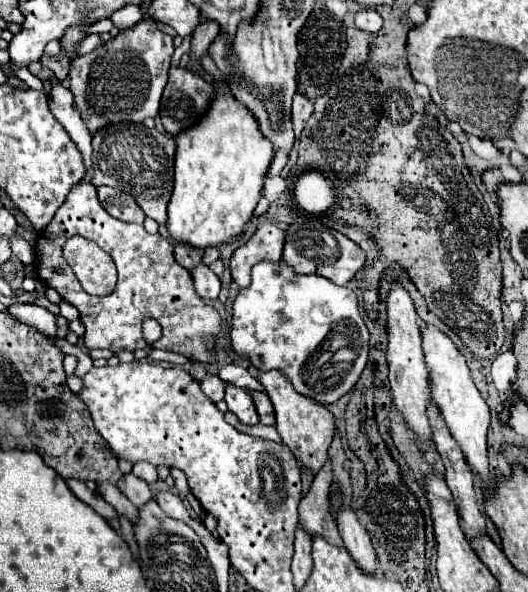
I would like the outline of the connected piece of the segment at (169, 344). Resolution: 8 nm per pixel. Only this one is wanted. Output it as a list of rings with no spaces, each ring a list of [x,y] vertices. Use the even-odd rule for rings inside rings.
[[[80,182],[76,184],[66,202],[58,208],[54,220],[50,222],[48,226],[48,232],[44,230],[40,236],[38,236],[38,244],[36,244],[36,270],[38,270],[38,278],[42,282],[46,282],[48,286],[56,288],[58,294],[70,302],[72,306],[78,308],[80,312],[80,320],[82,324],[86,326],[86,334],[84,334],[84,344],[92,350],[92,348],[108,348],[112,352],[124,348],[124,350],[136,350],[136,348],[146,348],[146,340],[142,338],[142,320],[144,318],[154,318],[160,322],[162,326],[162,338],[156,340],[152,344],[152,348],[160,348],[160,350],[170,350],[170,352],[178,352],[182,356],[186,356],[188,360],[194,360],[194,362],[202,362],[202,364],[212,364],[216,360],[216,350],[208,348],[206,346],[206,340],[208,338],[214,338],[220,334],[220,328],[222,328],[222,318],[218,314],[216,308],[212,306],[206,306],[204,300],[196,294],[194,290],[194,284],[192,284],[192,276],[186,274],[186,270],[174,260],[174,254],[172,254],[172,244],[168,238],[162,238],[158,234],[148,234],[144,230],[142,224],[128,224],[128,222],[120,222],[116,218],[112,218],[104,208],[102,204],[98,202],[98,196],[96,196],[96,188],[92,184],[86,184],[86,182]],[[74,234],[80,234],[88,240],[94,240],[102,250],[106,250],[112,260],[116,262],[116,268],[118,268],[118,284],[114,288],[114,292],[110,296],[90,296],[78,282],[76,274],[70,270],[70,266],[66,264],[66,260],[62,258],[62,246],[64,246],[64,240],[68,240],[70,236]]]

